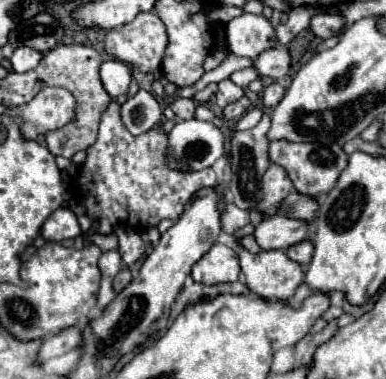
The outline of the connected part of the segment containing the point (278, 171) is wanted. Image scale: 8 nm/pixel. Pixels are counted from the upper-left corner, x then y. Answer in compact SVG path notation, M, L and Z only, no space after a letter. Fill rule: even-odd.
M270 164L270 168L264 174L264 184L262 184L262 200L256 204L256 212L266 216L274 216L280 210L282 200L288 196L292 190L290 178L286 178L286 172L280 166Z

